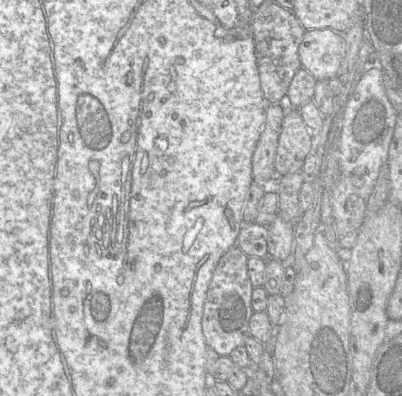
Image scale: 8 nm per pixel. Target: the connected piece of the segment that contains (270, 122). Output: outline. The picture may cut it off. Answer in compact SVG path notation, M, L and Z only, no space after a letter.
M267 103L265 121L252 155L253 181L265 183L278 174L275 155L285 111L279 103Z

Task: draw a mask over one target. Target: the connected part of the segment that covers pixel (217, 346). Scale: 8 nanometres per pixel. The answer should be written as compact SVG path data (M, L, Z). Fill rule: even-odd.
M237 246L231 247L219 260L210 282L202 316L202 331L208 347L213 348L219 356L229 356L237 347L243 346L251 336L249 330L252 309L253 285L248 274L248 256Z

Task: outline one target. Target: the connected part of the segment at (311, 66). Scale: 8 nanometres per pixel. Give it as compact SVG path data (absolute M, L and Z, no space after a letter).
M330 28L306 30L298 52L302 68L317 81L328 81L338 76L345 55L344 36Z

